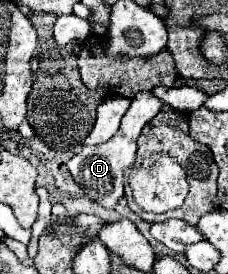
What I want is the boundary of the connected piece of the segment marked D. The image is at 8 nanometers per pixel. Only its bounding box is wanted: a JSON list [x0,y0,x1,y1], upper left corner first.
[67,92,163,208]

